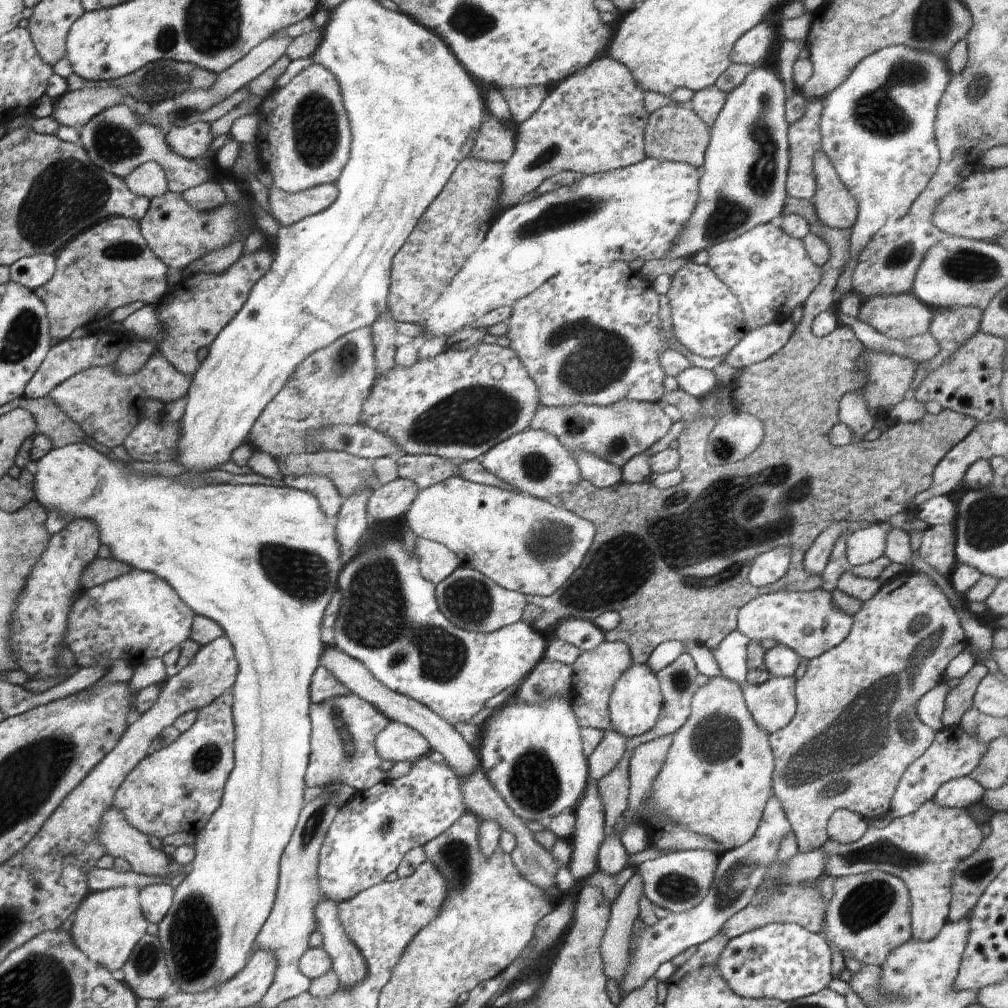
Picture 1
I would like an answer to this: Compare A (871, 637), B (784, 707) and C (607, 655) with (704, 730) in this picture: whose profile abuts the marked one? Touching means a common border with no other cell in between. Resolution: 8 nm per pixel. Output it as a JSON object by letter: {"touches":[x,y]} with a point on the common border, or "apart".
{"A":{"touches":[773,763]},"B":{"touches":[751,713]},"C":"apart"}

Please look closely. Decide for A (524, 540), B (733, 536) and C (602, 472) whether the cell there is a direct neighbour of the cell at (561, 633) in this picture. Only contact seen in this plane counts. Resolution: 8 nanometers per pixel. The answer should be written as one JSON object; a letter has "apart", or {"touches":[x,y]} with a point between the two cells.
{"A":"apart","B":{"touches":[569,617]},"C":"apart"}

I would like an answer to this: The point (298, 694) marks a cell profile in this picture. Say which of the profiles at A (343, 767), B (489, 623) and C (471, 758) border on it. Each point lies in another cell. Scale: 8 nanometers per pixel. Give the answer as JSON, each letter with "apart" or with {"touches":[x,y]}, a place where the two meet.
{"A":{"touches":[309,743]},"B":"apart","C":{"touches":[321,655]}}

